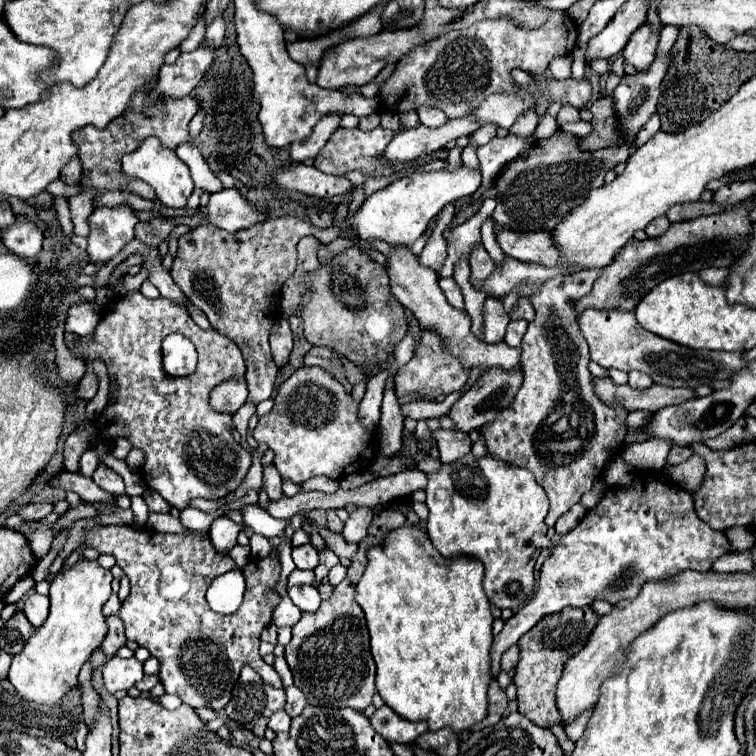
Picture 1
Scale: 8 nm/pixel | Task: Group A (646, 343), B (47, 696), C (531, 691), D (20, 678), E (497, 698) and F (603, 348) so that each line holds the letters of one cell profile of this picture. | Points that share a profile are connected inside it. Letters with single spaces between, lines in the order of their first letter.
A F
B D
C
E

